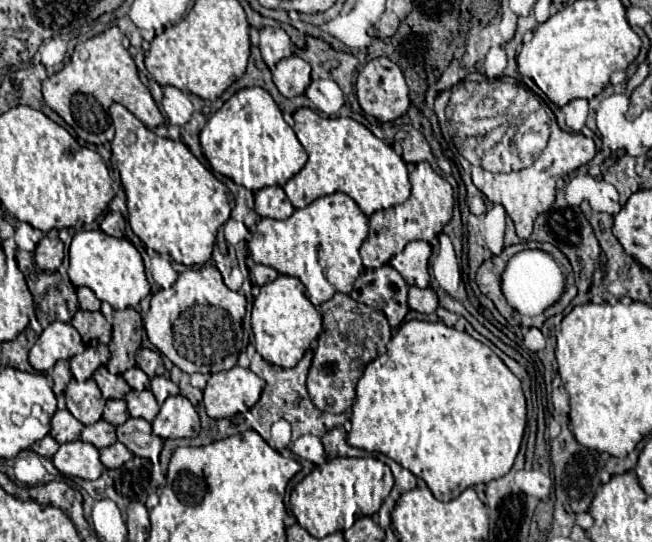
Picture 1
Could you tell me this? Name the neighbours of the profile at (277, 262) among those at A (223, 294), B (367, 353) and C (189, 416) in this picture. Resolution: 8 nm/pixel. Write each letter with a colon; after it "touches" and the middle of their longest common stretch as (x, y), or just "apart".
A: apart
B: touches (333, 295)
C: apart

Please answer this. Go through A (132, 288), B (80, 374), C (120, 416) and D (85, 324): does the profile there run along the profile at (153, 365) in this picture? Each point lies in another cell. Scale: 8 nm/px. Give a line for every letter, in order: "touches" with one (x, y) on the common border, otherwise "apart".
A: apart
B: apart
C: apart
D: apart

